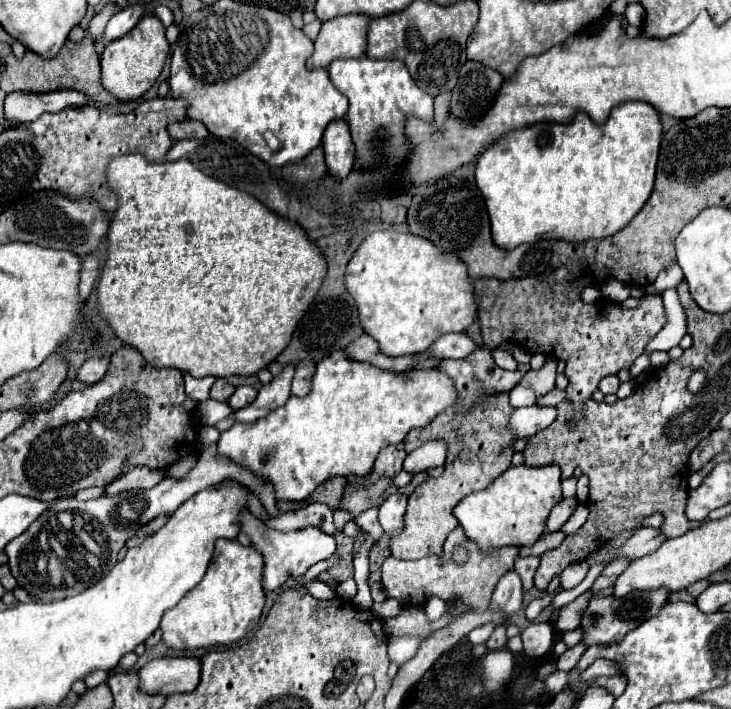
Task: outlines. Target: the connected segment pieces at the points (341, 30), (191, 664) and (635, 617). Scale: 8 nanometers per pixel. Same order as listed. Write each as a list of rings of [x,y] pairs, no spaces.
[[[341,15],[321,25],[315,39],[315,51],[309,59],[309,69],[329,67],[337,57],[359,57],[367,47],[367,15]]]
[[[161,657],[149,661],[141,671],[141,689],[147,693],[189,693],[199,685],[199,659]]]
[[[665,587],[661,589],[653,589],[653,591],[633,591],[631,595],[617,599],[613,595],[609,597],[593,597],[585,617],[581,619],[581,629],[583,629],[583,641],[587,645],[609,645],[609,643],[617,643],[621,641],[621,637],[625,637],[625,633],[633,631],[637,625],[641,625],[643,621],[651,619],[653,615],[657,615],[661,611],[661,607],[667,603],[669,599],[669,591]]]

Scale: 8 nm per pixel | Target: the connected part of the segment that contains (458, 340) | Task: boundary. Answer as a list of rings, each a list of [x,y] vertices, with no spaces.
[[[449,333],[445,337],[439,337],[433,345],[431,345],[431,353],[433,357],[443,357],[443,359],[465,359],[471,353],[475,353],[479,349],[479,345],[475,345],[467,333]]]

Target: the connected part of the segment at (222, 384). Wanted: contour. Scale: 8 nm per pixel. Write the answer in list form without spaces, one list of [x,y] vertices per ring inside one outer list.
[[[217,379],[211,387],[211,399],[217,399],[217,401],[227,401],[231,395],[233,395],[235,387],[231,383],[227,383],[225,379]]]

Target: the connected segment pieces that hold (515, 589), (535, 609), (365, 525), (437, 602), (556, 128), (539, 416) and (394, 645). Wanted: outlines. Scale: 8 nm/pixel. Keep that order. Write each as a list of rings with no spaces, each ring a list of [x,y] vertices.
[[[507,571],[501,581],[497,583],[497,589],[493,591],[491,599],[491,609],[501,609],[505,617],[513,617],[523,603],[523,589],[521,589],[521,579],[517,571]]]
[[[557,589],[557,591],[553,591],[553,593],[550,594],[545,594],[544,597],[540,599],[535,599],[533,600],[525,609],[525,615],[529,620],[534,620],[537,618],[539,613],[551,603],[553,600],[553,597],[559,593],[561,589]]]
[[[367,509],[367,511],[363,511],[361,515],[357,515],[355,523],[357,523],[359,529],[365,529],[367,533],[371,533],[371,535],[375,537],[375,541],[383,535],[383,529],[381,529],[381,525],[379,525],[379,521],[377,521],[377,509]]]
[[[431,597],[427,603],[425,603],[425,615],[429,621],[435,621],[439,617],[443,617],[445,613],[445,601],[439,599],[439,597]]]
[[[645,101],[617,105],[603,125],[593,123],[585,113],[577,113],[569,125],[537,123],[507,135],[481,153],[475,171],[475,181],[491,219],[493,241],[503,249],[513,249],[539,239],[579,243],[615,235],[641,211],[653,191],[661,139],[663,127],[659,113]]]
[[[521,407],[511,417],[511,429],[517,437],[533,437],[537,431],[549,427],[557,417],[555,407]]]
[[[391,637],[389,639],[389,659],[395,661],[397,665],[403,665],[413,657],[413,651],[417,651],[419,643],[423,639],[415,637]]]

